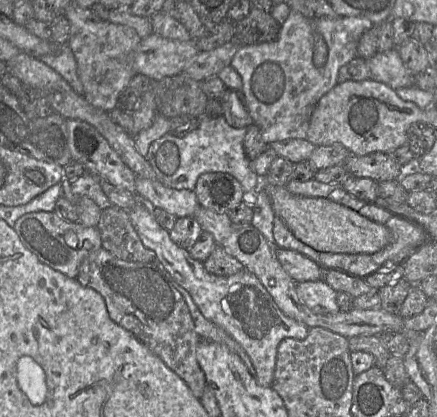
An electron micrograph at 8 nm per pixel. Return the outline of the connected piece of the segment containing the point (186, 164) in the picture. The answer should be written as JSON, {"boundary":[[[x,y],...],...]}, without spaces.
{"boundary":[[[223,116],[216,119],[201,117],[198,128],[182,138],[167,133],[155,140],[145,159],[155,172],[156,179],[165,187],[194,191],[200,175],[223,172],[237,179],[244,194],[253,196],[262,186],[262,178],[253,171],[251,161],[244,152],[245,135],[246,128],[231,127]]]}

